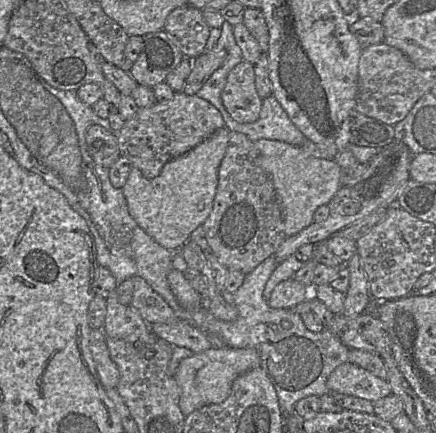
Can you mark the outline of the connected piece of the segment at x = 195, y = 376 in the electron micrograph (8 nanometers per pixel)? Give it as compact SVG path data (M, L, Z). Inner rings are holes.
M213 346L180 361L174 378L180 387L179 407L184 416L210 404L222 403L230 394L233 381L241 374L260 367L260 356L253 348Z

